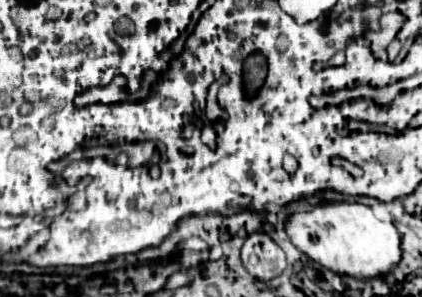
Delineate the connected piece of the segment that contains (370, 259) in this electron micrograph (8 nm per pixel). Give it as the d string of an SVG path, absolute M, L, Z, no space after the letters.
M325 203L307 213L295 213L289 217L285 231L299 251L337 275L383 277L391 273L403 257L397 227L391 221L377 219L371 207L361 203Z

